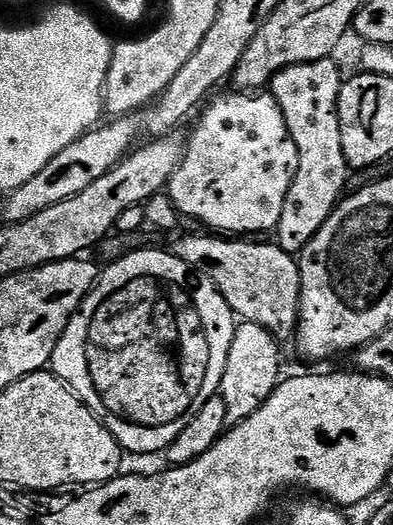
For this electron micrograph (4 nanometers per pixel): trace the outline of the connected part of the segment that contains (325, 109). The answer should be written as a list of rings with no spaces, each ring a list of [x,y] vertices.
[[[331,58],[290,66],[271,79],[269,93],[275,97],[285,116],[289,136],[293,136],[293,144],[297,144],[299,157],[297,172],[289,188],[289,196],[285,196],[285,204],[281,208],[281,220],[277,220],[273,231],[274,241],[285,253],[292,256],[302,254],[309,240],[317,236],[317,232],[323,227],[325,220],[329,220],[329,216],[339,205],[349,186],[349,167],[345,160],[345,148],[341,148],[341,124],[339,123],[339,93],[344,81],[345,74],[339,71],[338,64]]]

